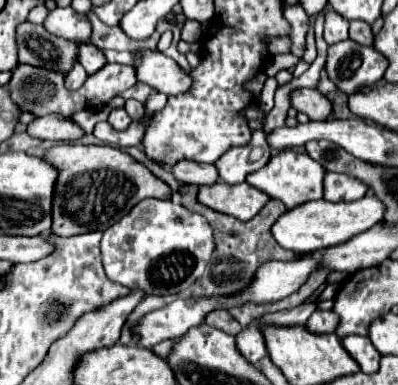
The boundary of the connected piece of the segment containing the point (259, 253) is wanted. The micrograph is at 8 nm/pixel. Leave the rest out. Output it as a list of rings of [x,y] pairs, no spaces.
[[[183,186],[181,194],[183,194],[183,206],[189,208],[189,210],[195,210],[199,214],[203,214],[207,218],[207,222],[211,224],[211,228],[215,230],[215,242],[217,242],[217,248],[211,256],[211,262],[205,270],[205,274],[195,282],[191,284],[181,296],[183,298],[189,298],[189,296],[227,296],[227,294],[239,294],[239,290],[245,290],[247,288],[247,282],[251,282],[251,278],[255,276],[255,270],[263,264],[263,262],[269,262],[269,260],[291,260],[291,258],[301,258],[303,254],[295,254],[291,250],[283,250],[275,238],[271,236],[271,226],[275,224],[275,220],[287,212],[287,208],[283,206],[283,202],[279,200],[269,200],[263,210],[247,220],[247,222],[241,222],[237,218],[231,218],[227,214],[219,214],[215,210],[209,210],[207,206],[201,206],[197,200],[195,200],[195,192],[197,192],[197,186]]]

